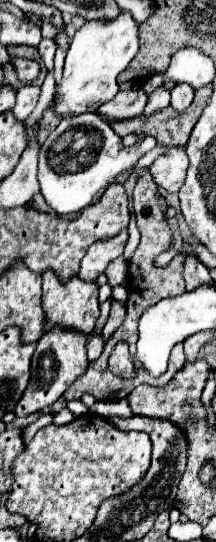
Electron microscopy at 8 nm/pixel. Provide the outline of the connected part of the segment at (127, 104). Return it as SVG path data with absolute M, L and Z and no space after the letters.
M134 88L134 90L128 90L128 92L118 92L108 104L102 104L96 110L96 114L100 118L104 118L108 124L112 124L112 122L120 122L120 120L140 116L146 102L148 102L148 96L144 94L144 90Z

